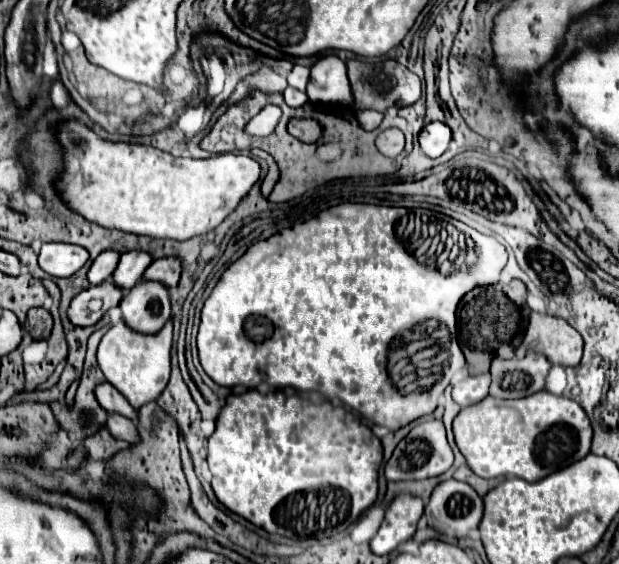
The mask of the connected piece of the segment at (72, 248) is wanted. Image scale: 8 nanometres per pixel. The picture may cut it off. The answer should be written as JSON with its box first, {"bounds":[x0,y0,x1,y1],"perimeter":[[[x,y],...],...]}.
{"bounds":[38,244,88,278],"perimeter":[[[44,244],[38,256],[40,268],[56,278],[76,274],[88,260],[88,252],[76,244]]]}

